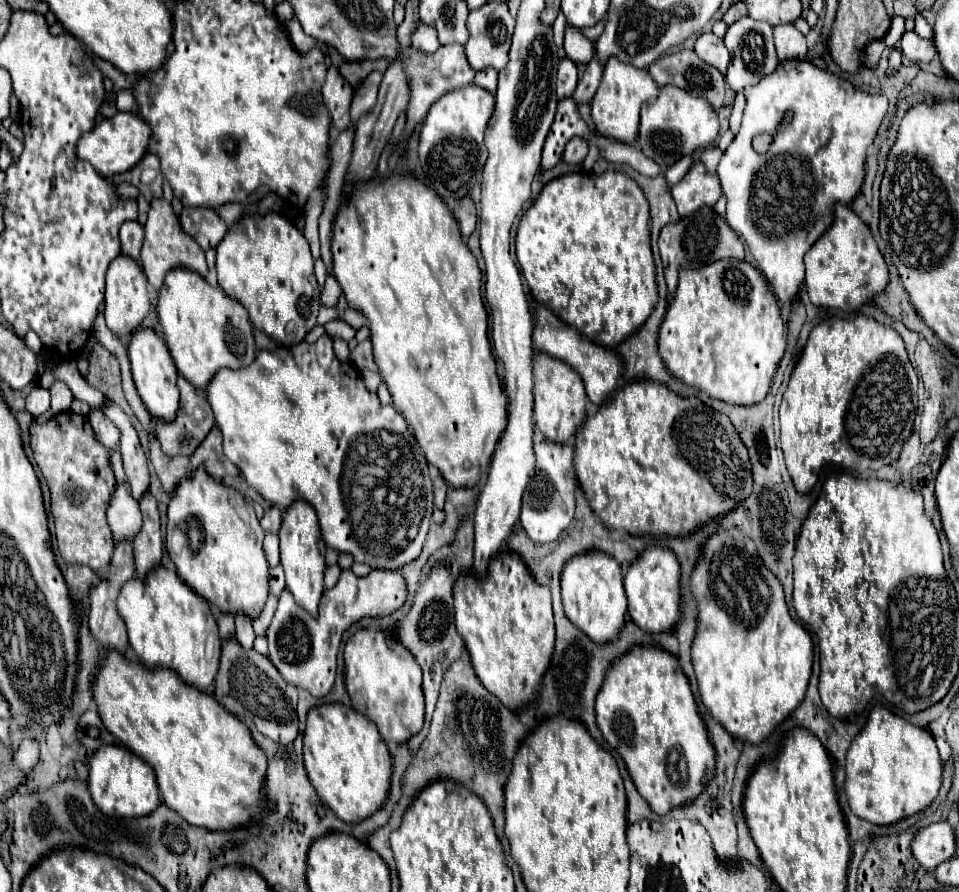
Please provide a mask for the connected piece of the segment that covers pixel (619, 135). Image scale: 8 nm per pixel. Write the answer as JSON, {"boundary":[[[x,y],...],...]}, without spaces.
{"boundary":[[[608,58],[602,74],[602,82],[592,100],[592,122],[596,126],[596,134],[612,138],[616,142],[636,144],[638,140],[638,122],[640,122],[640,106],[646,100],[658,96],[658,86],[652,82],[648,70],[634,68],[630,64],[620,62],[618,58]]]}

